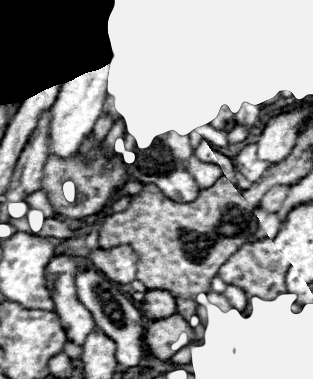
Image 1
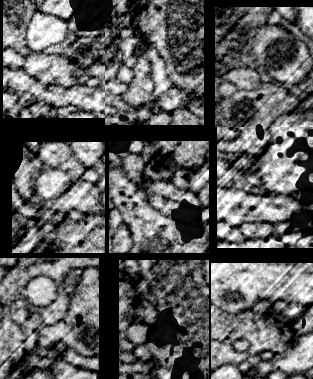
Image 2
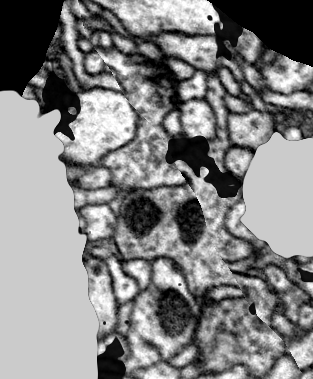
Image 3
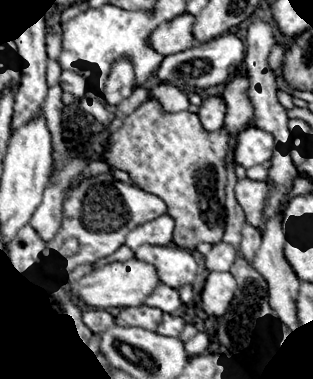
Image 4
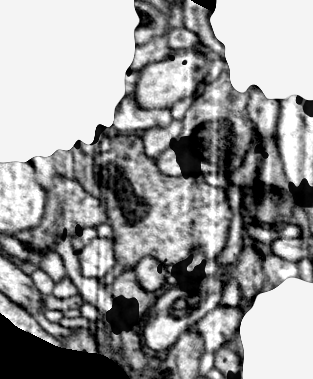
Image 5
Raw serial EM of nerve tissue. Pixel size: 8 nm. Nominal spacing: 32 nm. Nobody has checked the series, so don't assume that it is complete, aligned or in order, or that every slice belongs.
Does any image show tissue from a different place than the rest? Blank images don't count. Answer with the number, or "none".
2

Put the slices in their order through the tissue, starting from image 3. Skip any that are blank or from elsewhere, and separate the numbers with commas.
3, 1, 5, 4

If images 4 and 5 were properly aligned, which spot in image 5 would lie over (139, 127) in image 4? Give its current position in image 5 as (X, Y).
(213, 231)

